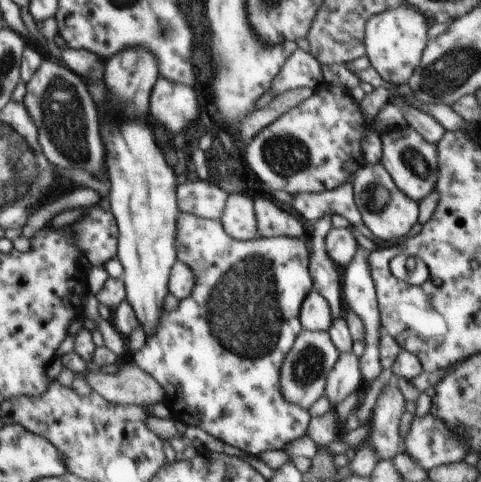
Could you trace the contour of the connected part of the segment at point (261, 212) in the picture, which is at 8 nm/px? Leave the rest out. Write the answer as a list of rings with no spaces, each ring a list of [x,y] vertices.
[[[255,197],[254,208],[257,218],[257,229],[262,237],[296,237],[306,238],[302,222],[282,207],[276,206],[267,197]]]

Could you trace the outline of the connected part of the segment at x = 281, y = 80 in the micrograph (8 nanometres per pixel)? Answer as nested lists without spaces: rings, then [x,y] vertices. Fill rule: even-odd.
[[[298,47],[273,78],[270,91],[276,98],[290,89],[308,87],[317,90],[324,84],[321,64],[316,57]]]

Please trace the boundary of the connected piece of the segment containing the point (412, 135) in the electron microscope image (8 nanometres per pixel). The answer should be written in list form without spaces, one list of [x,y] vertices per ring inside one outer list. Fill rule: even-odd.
[[[410,126],[390,130],[381,138],[383,144],[382,164],[390,173],[396,186],[408,198],[419,203],[435,190],[438,180],[437,146],[429,143],[416,129]]]

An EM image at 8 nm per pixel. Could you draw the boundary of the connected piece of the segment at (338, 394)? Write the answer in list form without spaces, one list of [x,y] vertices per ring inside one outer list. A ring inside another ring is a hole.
[[[342,352],[339,355],[340,358],[328,375],[325,388],[325,395],[333,409],[352,392],[357,391],[363,381],[358,356],[354,352]]]

